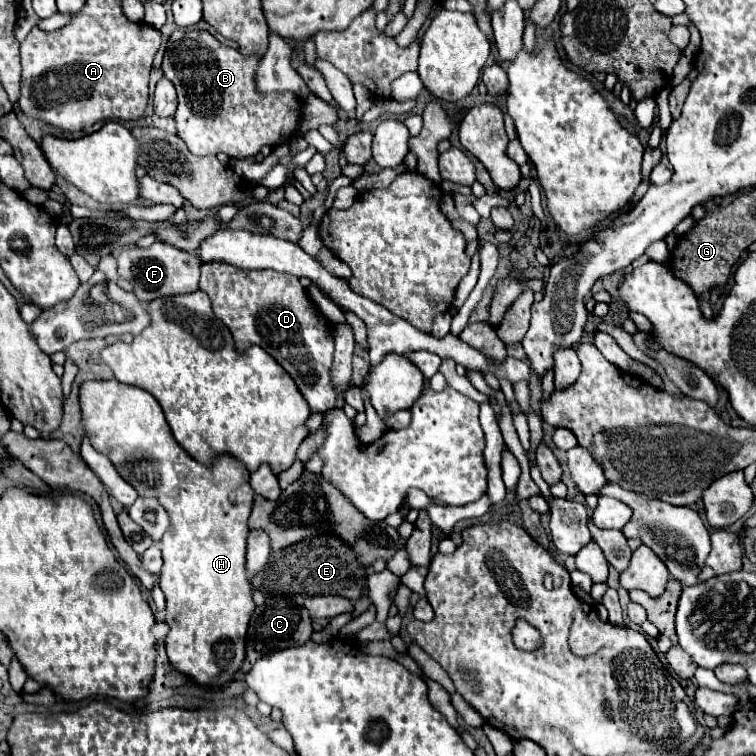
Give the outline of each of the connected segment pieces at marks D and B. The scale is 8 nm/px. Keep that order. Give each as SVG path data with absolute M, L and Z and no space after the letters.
M203 264L199 288L211 298L213 312L231 330L237 350L257 344L271 354L295 380L311 414L335 408L347 390L337 390L331 380L333 328L315 308L297 276L275 270L241 270L231 264Z
M175 30L171 34L161 70L177 88L179 104L173 120L177 124L177 136L187 144L191 154L209 156L223 152L231 158L249 158L259 154L263 146L275 148L295 138L303 114L303 102L299 96L293 96L293 92L257 92L257 80L253 80L253 76L259 62L261 56L245 56L219 42L207 30Z

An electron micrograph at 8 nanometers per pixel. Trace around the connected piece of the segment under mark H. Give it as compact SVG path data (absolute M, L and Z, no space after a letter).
M117 380L83 382L79 398L83 430L87 432L93 448L111 458L121 478L129 480L129 484L137 488L139 496L157 498L169 514L171 524L161 538L163 570L159 586L167 600L165 622L169 626L169 634L165 638L165 648L171 664L179 672L195 678L199 684L211 684L217 688L229 684L245 658L245 634L255 610L255 602L251 598L253 586L245 572L249 534L247 520L255 498L255 492L249 486L249 470L229 454L215 456L213 466L193 460L173 438L159 402L139 386L125 386Z

